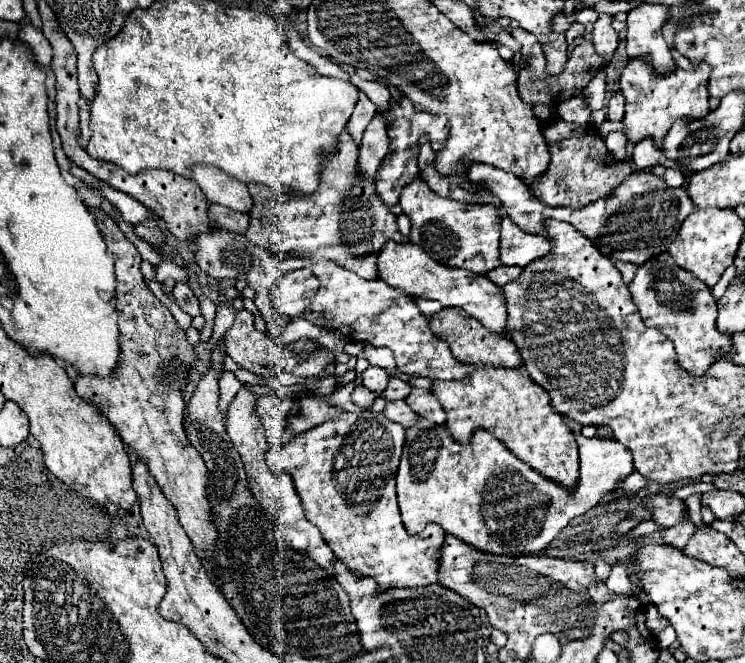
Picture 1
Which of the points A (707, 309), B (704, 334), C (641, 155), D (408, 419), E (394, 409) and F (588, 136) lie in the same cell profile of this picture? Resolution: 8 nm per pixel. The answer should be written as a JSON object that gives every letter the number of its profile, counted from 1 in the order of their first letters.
{"A":1,"B":1,"C":2,"D":3,"E":3,"F":4}

